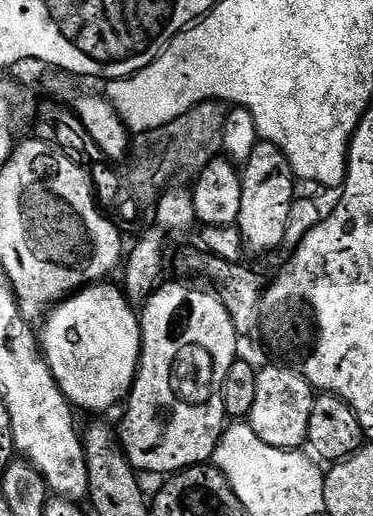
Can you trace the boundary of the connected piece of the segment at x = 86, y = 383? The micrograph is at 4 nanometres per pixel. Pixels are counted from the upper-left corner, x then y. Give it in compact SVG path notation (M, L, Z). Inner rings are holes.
M101 281L93 283L87 287L80 288L79 291L68 296L67 299L58 303L51 311L50 319L44 323L44 335L42 331L42 354L48 360L48 367L52 371L53 377L56 379L56 384L62 389L62 393L68 398L69 403L73 408L84 411L108 411L111 407L119 408L121 404L127 400L132 384L136 382L136 372L140 370L140 361L142 358L142 332L140 330L140 315L136 311L133 304L130 302L127 294L119 286L116 287L112 281Z

